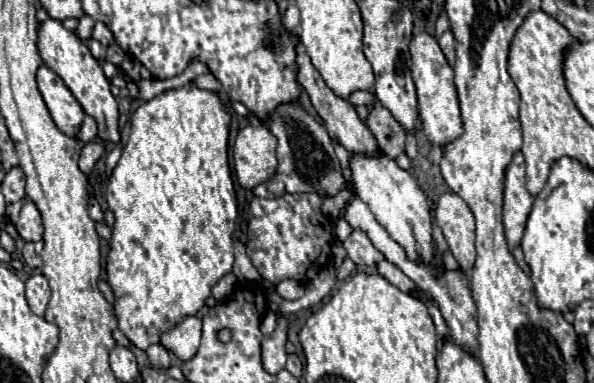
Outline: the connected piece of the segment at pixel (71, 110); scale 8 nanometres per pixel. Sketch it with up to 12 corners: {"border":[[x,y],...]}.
{"border":[[46,65],[38,89],[56,127],[74,137],[84,109]]}

